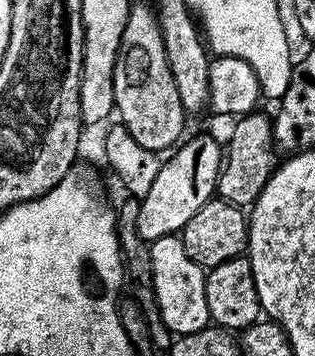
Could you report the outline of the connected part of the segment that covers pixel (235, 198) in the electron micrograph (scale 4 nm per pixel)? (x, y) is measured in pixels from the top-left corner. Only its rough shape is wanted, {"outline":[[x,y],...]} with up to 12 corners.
{"outline":[[233,121],[217,195],[243,210],[276,167],[274,121]]}

